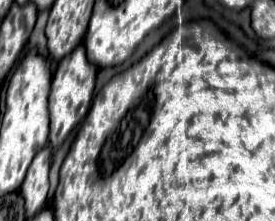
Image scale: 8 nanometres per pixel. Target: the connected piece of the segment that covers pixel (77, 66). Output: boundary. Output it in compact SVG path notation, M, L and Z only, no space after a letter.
M83 44L77 46L77 50L73 50L73 54L67 54L59 62L55 76L53 76L53 84L51 84L51 94L49 94L49 112L51 112L49 142L53 146L59 146L69 136L69 132L73 128L77 128L81 124L81 120L85 118L85 114L91 106L91 98L93 98L95 74L97 74L97 66L89 64Z

